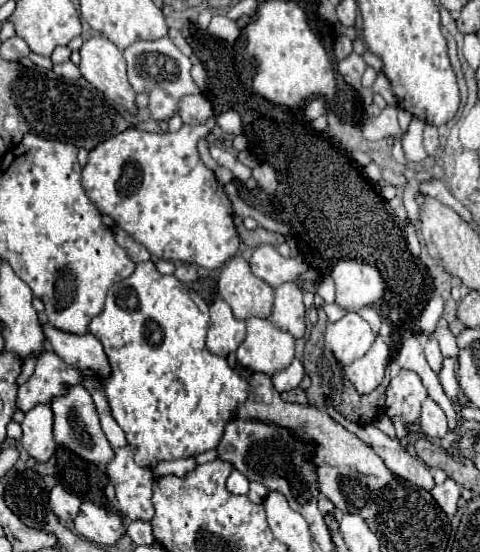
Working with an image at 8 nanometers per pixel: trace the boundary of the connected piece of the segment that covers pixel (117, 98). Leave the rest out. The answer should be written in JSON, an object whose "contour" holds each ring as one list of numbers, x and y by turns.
{"contour":[[93,35,83,41,81,49,81,75,99,91,103,91,111,101,127,107,135,113,135,91,131,89,125,73,125,59,117,45,113,45,103,35]]}

